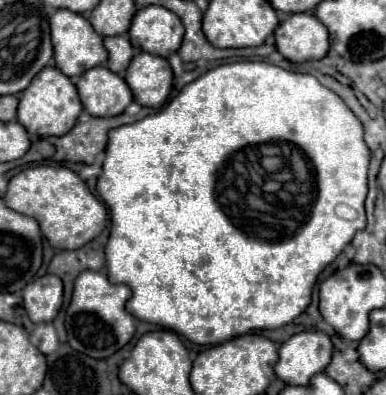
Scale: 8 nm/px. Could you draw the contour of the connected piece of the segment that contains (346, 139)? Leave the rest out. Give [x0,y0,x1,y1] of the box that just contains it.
[97,61,369,345]

